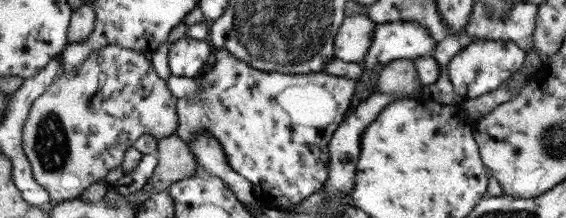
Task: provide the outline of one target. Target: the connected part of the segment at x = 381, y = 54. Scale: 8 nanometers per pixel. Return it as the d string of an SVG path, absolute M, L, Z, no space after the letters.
M394 21L375 25L373 42L360 65L373 68L394 59L432 56L437 43L428 28L417 22Z

